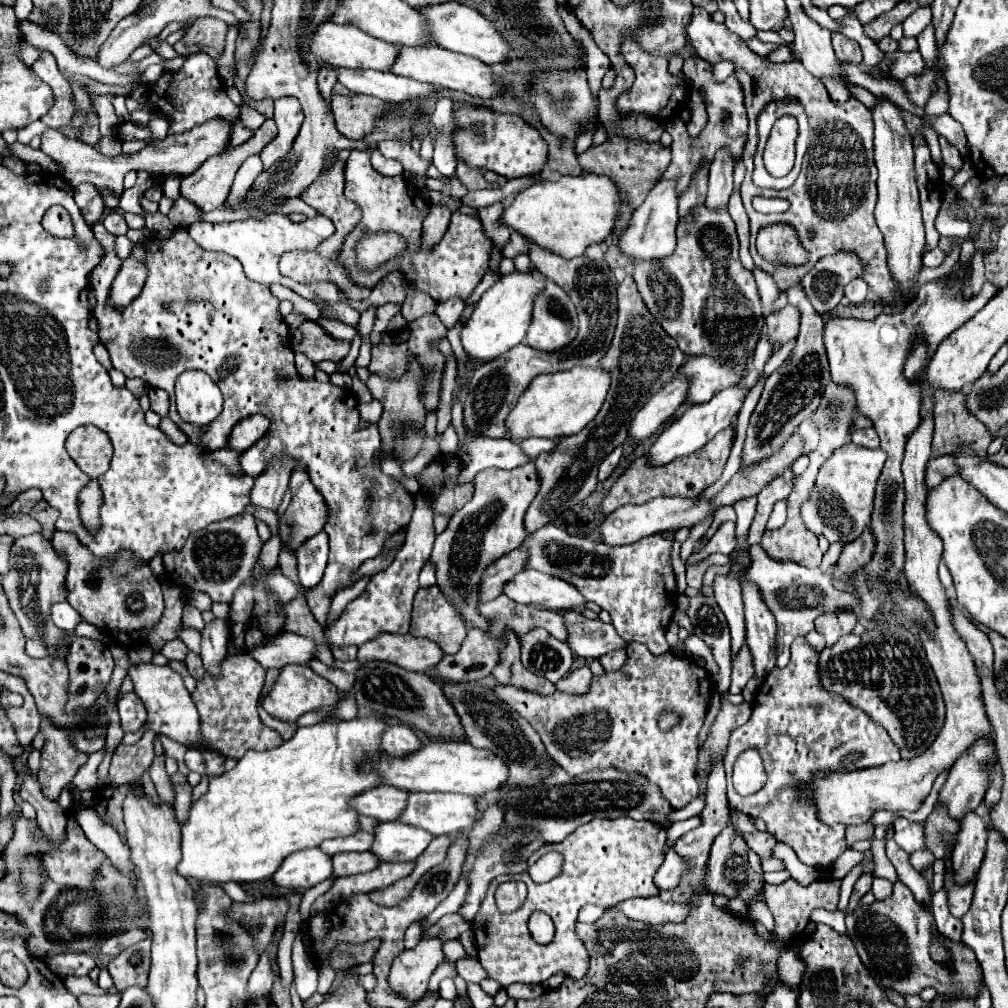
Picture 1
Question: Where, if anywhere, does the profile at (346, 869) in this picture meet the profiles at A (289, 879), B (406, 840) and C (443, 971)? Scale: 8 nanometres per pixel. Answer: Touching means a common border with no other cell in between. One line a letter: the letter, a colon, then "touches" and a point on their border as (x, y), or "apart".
A: touches (332, 864)
B: touches (376, 855)
C: apart

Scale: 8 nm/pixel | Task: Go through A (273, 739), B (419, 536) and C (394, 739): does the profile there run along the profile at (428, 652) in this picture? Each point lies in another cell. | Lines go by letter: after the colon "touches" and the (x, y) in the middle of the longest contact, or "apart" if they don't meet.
A: apart
B: touches (382, 633)
C: apart

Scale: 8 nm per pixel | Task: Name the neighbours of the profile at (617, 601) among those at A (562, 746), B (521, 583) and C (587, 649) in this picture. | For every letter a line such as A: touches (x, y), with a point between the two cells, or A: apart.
A: touches (648, 649)
B: touches (562, 578)
C: touches (618, 633)

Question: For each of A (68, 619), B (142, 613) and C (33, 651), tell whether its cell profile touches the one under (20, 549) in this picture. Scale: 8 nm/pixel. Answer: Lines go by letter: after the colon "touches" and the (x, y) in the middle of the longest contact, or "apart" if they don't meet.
A: touches (53, 620)
B: touches (66, 568)
C: touches (42, 642)

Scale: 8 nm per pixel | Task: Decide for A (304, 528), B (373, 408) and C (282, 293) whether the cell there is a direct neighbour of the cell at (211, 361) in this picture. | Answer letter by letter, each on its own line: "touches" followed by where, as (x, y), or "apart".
A: touches (319, 491)
B: touches (359, 420)
C: touches (273, 294)

